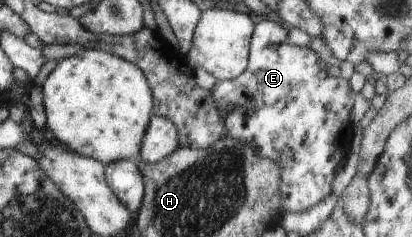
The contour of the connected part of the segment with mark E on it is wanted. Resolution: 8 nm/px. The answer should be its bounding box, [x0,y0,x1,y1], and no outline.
[210,19,357,213]

